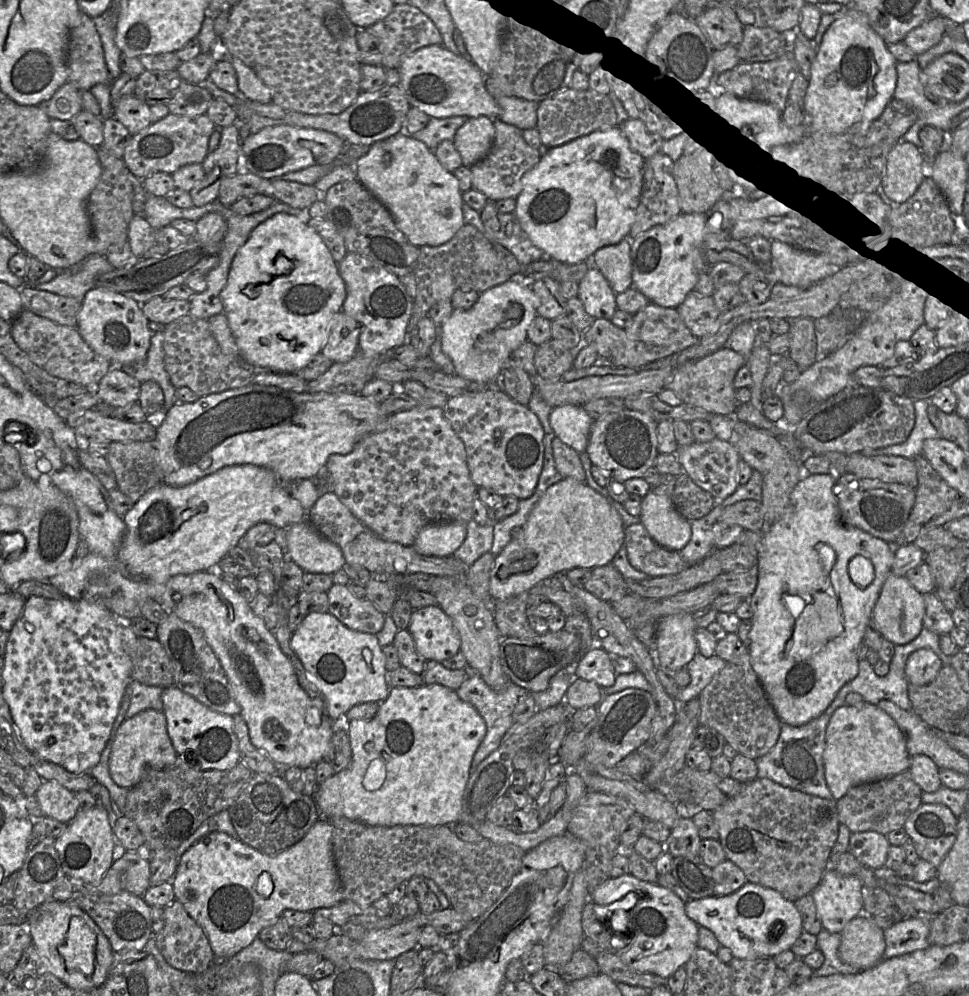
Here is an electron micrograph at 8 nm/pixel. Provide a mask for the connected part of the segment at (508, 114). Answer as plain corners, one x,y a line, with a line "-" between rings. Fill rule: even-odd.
516,97
496,98
499,116
496,119
513,125
520,130
536,128
538,104

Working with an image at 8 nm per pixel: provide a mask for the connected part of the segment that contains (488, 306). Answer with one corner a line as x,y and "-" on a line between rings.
511,278
480,293
470,309
454,309
438,326
438,337
455,374
487,386
497,382
512,353
528,340
528,329
537,316
538,306
539,299
531,287
531,281

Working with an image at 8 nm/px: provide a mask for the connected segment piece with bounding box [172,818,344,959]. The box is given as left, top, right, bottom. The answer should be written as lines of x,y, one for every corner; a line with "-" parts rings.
320,818
308,832
294,845
282,851
276,856
265,855
244,843
237,836
230,836
224,832
212,832
202,837
191,846
180,858
177,871
173,877
175,899
183,904
189,915
205,931
216,959
229,959
249,946
258,937
262,929
275,923
287,909
313,912
324,907
331,907
343,901
341,882
339,879
333,855
333,826
328,818

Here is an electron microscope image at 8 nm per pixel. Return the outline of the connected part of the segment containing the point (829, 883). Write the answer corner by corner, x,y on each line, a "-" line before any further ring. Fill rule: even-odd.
826,870
811,892
822,928
840,934
850,920
862,914
864,890
859,878

